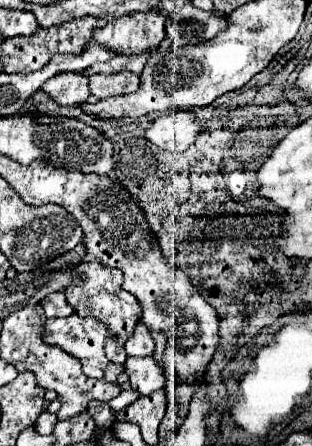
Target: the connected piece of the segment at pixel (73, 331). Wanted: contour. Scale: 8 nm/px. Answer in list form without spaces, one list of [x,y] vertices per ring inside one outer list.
[[[71,314],[67,318],[51,318],[45,322],[45,328],[43,328],[43,340],[47,344],[59,346],[65,352],[69,352],[71,356],[75,356],[81,362],[83,372],[89,378],[103,378],[103,374],[105,374],[105,368],[109,364],[109,360],[105,358],[105,350],[103,350],[105,338],[107,338],[105,324],[101,324],[97,318],[81,318],[77,314]]]

